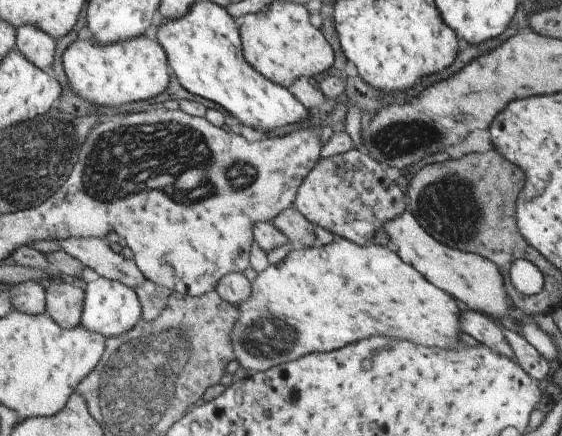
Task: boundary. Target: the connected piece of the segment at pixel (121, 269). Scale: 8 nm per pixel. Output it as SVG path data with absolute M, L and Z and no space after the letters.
M70 237L64 241L55 241L68 255L75 257L85 266L94 269L98 275L124 283L130 289L136 289L146 281L135 260L126 259L115 253L107 240L98 237Z

